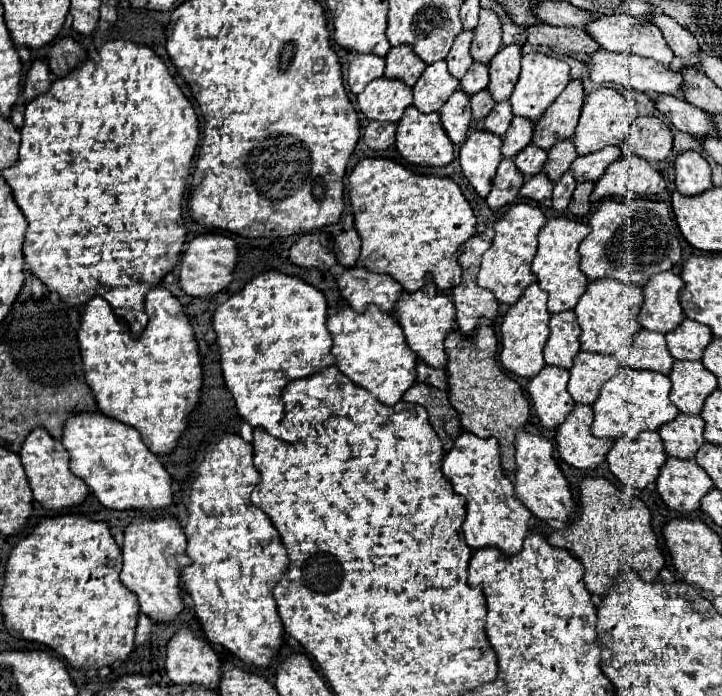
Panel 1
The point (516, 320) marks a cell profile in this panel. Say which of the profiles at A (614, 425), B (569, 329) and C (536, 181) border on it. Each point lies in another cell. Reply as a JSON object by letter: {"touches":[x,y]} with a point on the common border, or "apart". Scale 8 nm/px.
{"A":"apart","B":{"touches":[546,340]},"C":"apart"}

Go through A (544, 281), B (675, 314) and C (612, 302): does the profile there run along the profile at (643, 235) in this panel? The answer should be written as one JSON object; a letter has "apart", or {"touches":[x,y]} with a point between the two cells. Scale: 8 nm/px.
{"A":{"touches":[579,254]},"B":{"touches":[655,274]},"C":{"touches":[618,280]}}

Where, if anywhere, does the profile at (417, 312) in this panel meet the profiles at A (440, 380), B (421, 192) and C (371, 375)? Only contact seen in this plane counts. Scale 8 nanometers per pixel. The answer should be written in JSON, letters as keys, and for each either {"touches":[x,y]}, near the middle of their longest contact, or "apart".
{"A":{"touches":[431,366]},"B":{"touches":[424,286]},"C":{"touches":[404,337]}}

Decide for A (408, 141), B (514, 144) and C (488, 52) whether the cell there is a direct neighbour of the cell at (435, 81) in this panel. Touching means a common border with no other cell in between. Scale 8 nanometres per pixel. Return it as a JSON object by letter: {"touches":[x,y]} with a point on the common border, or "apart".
{"A":{"touches":[423,112]},"B":"apart","C":"apart"}

